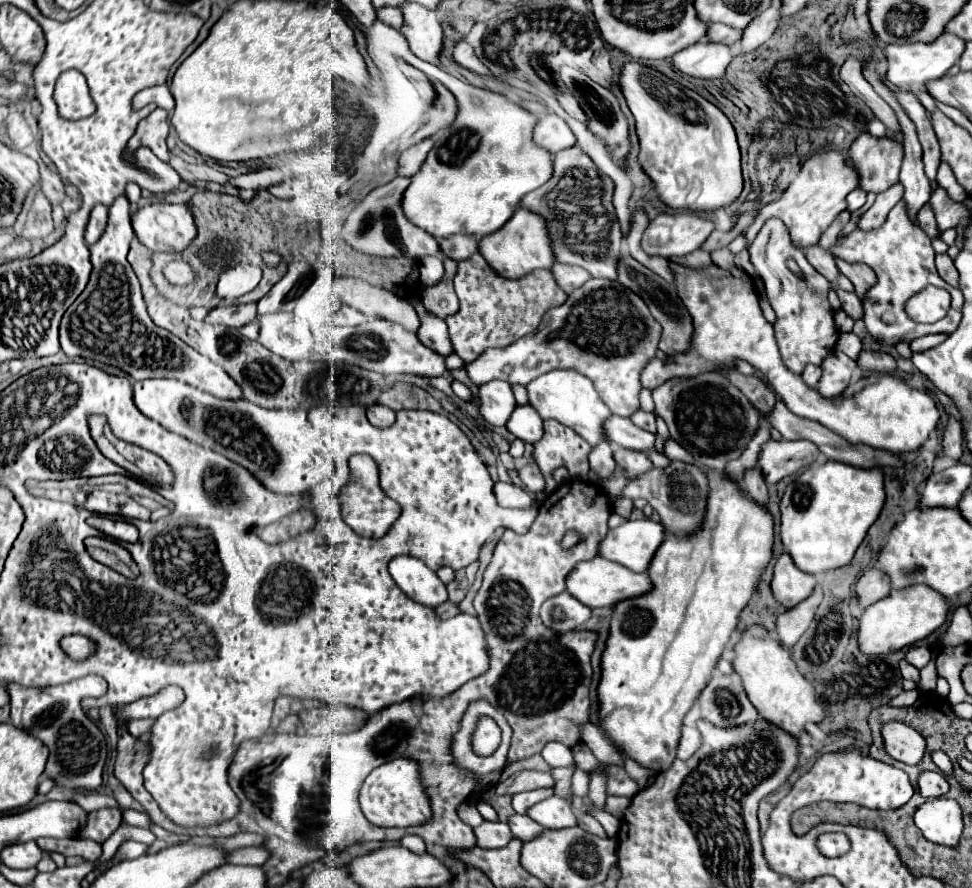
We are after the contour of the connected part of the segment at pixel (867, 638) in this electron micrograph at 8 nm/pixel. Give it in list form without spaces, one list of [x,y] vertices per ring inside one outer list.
[[[906,588],[906,592],[892,592],[884,600],[878,600],[864,610],[856,634],[858,650],[866,656],[894,654],[900,648],[910,646],[940,628],[946,620],[946,612],[946,600],[942,600],[942,596],[934,596],[930,588]]]

